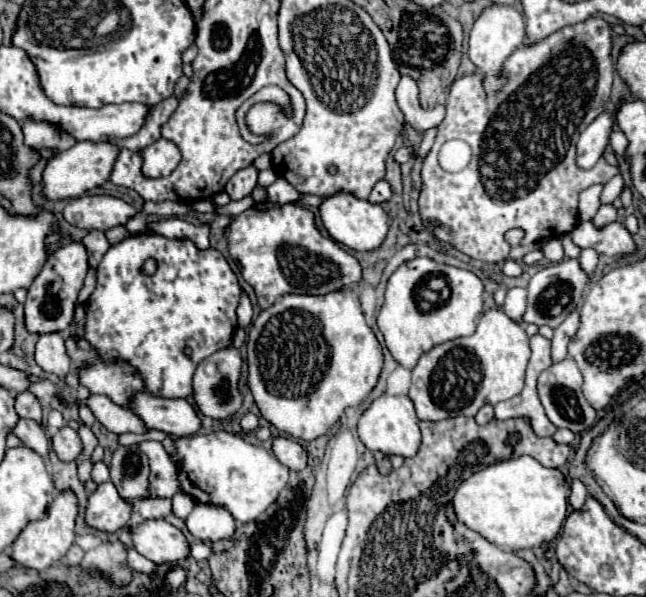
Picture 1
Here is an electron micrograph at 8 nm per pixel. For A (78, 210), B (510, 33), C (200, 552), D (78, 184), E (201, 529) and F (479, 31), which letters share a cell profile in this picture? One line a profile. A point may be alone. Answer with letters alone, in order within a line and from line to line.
A
B F
C
D
E

